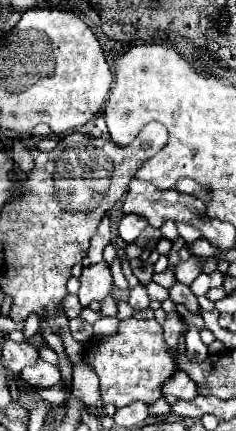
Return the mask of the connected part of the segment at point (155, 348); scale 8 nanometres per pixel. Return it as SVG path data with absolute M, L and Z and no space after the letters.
M132 317L128 321L122 321L114 337L90 341L84 361L88 361L100 377L102 401L114 403L116 407L126 407L134 401L154 403L156 399L162 397L160 387L176 371L176 361L170 359L168 355L168 345L162 335L162 325L156 319L138 321Z

